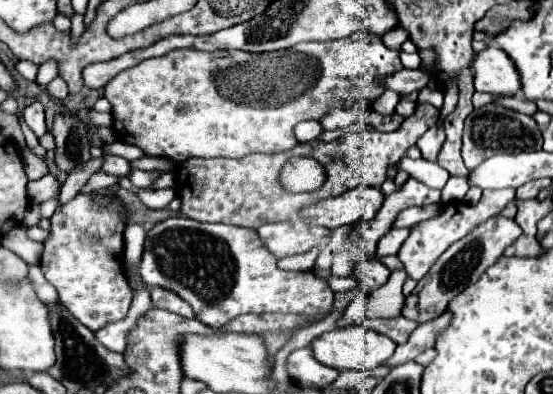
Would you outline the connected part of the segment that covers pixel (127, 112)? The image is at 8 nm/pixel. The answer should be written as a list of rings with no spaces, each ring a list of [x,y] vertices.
[[[358,31],[352,33],[350,37],[338,39],[338,41],[326,41],[326,43],[298,43],[296,47],[284,49],[284,51],[274,51],[274,53],[248,53],[248,51],[214,51],[214,53],[206,53],[206,51],[192,51],[192,49],[178,49],[178,51],[170,51],[168,55],[162,57],[154,57],[154,59],[146,59],[122,73],[118,73],[106,87],[104,87],[104,97],[112,103],[112,129],[118,141],[136,145],[140,149],[144,149],[146,155],[152,157],[168,157],[174,163],[182,163],[188,157],[244,157],[250,153],[286,153],[290,151],[298,141],[294,137],[294,127],[300,121],[308,121],[308,119],[322,119],[326,113],[330,113],[334,107],[346,107],[354,101],[364,101],[365,104],[372,105],[374,99],[378,99],[384,93],[382,81],[390,75],[394,75],[396,71],[402,69],[400,63],[400,51],[398,49],[390,49],[382,43],[382,39],[374,33],[368,31]]]

